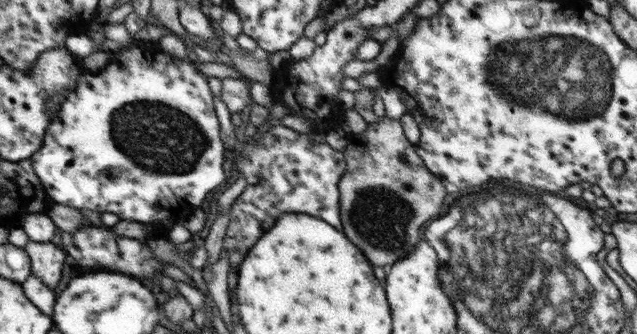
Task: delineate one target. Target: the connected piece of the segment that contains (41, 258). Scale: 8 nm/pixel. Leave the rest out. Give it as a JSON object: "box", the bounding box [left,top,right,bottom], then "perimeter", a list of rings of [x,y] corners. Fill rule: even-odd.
{"box":[24,241,66,289],"perimeter":[[[29,241],[24,249],[31,260],[31,274],[41,279],[50,289],[54,289],[61,280],[66,258],[64,247],[52,242]]]}

